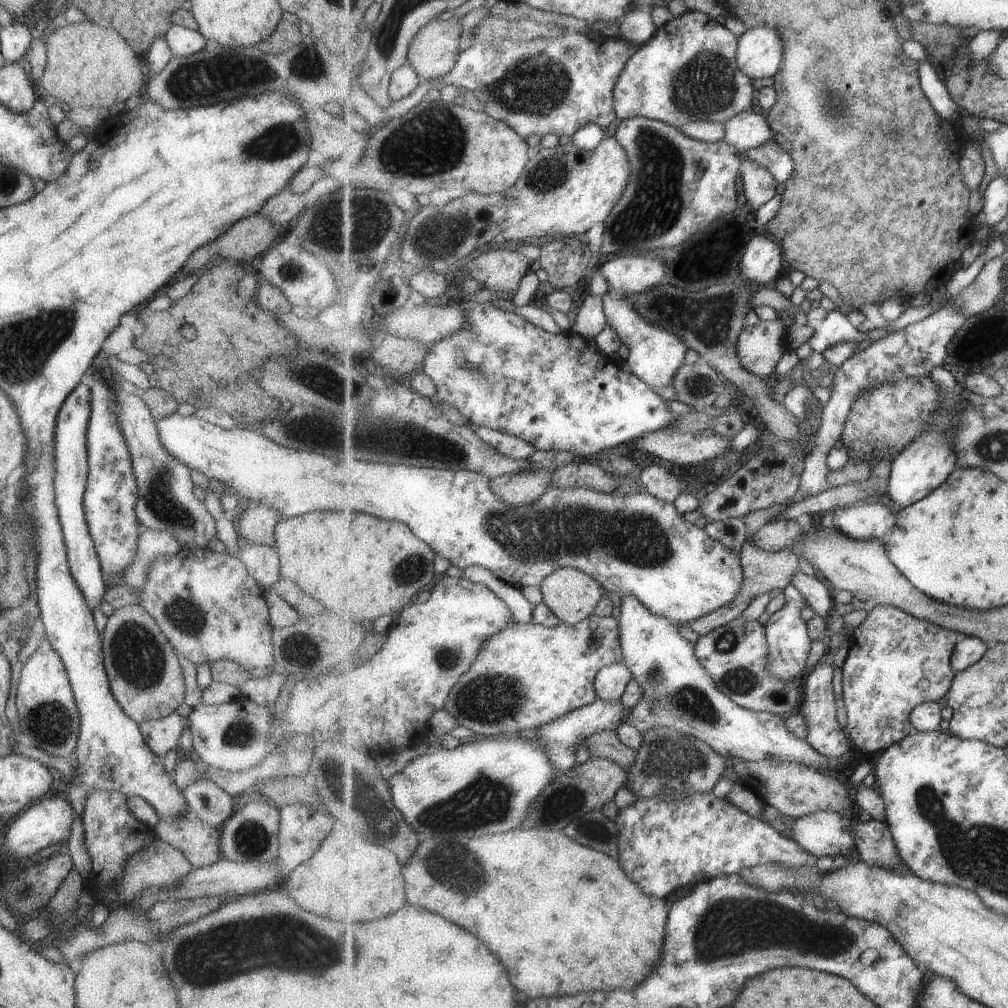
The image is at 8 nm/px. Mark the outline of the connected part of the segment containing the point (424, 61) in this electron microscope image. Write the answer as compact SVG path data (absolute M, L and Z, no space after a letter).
M462 18L432 21L413 36L407 61L423 81L447 76L455 68L459 55Z

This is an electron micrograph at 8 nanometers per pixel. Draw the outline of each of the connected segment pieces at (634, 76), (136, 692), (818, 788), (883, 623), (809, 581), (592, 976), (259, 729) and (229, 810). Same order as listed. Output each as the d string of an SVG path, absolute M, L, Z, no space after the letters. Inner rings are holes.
M687 10L683 15L666 22L658 28L657 34L655 34L649 42L646 42L639 49L639 52L636 52L631 57L631 60L629 60L625 70L623 70L622 75L619 77L614 90L614 105L618 118L622 120L633 117L645 117L666 122L667 124L674 125L675 128L680 129L689 121L727 122L727 120L735 118L735 115L738 115L743 111L751 111L753 104L755 104L755 84L753 84L753 78L747 76L747 74L739 68L739 63L737 62L739 40L740 37L737 36L737 34L733 34L733 32L729 31L729 28L721 26L719 22L716 22L710 16L707 16L705 12Z
M139 604L125 605L107 617L101 633L101 654L113 698L137 724L163 718L183 702L185 683L173 647Z
M769 756L760 761L748 761L735 757L735 772L739 776L738 780L741 780L743 784L747 784L749 788L753 788L767 805L775 807L782 816L788 819L803 818L803 816L809 816L809 814L815 814L815 812L819 811L827 812L827 810L849 815L852 802L856 802L856 800L851 801L847 788L844 788L837 778L825 776L825 774L821 774L821 771L806 764L794 763Z
M879 605L871 609L866 619L855 628L847 658L841 667L846 733L854 746L867 754L882 753L914 731L911 712L915 708L927 701L944 702L956 675L952 656L963 637L955 630L915 618L893 606Z
M797 571L797 574L791 578L791 585L799 588L799 592L807 598L809 605L817 614L823 618L829 618L835 613L833 596L835 591L827 582L821 580L818 576L808 576L803 572Z
M533 826L533 828L527 828L527 830L517 828L517 830L495 834L495 836L481 836L481 838L467 838L467 840L448 838L446 832L435 834L435 836L427 836L427 834L417 831L416 833L419 848L413 854L411 862L403 866L403 876L407 880L407 900L409 900L409 904L427 908L431 912L439 912L441 916L449 918L451 922L463 926L467 932L479 936L487 944L487 948L491 948L491 952L495 952L499 956L499 960L507 968L513 984L521 992L525 992L529 999L539 998L541 994L543 996L551 994L551 996L548 996L551 998L552 996L571 996L571 994L577 996L577 994L585 994L585 992L603 992L603 990L613 992L613 990L621 990L621 988L635 990L635 986L639 986L643 980L647 980L647 976L653 974L657 964L661 962L665 934L667 934L665 928L667 928L667 922L669 922L671 904L667 898L647 896L639 888L639 884L635 884L631 880L631 876L623 870L619 860L585 846L579 841L571 840L561 830L549 830L549 828L541 828L541 826Z
M237 697L220 705L199 703L186 718L191 730L192 755L199 757L206 765L231 772L243 772L261 764L265 756L275 751L275 746L267 742L271 712L246 698Z
M195 780L181 789L193 817L209 826L220 828L233 812L233 797L210 780Z

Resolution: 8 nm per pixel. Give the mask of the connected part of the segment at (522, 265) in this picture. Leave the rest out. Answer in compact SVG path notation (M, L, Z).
M499 248L477 257L467 278L475 278L483 282L483 287L512 297L519 292L521 280L530 268L531 262L521 253Z

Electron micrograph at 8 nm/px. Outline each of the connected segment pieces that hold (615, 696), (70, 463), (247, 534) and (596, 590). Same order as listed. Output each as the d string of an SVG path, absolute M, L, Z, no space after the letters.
M615 662L615 664L605 666L596 678L598 698L619 702L633 677L631 668L625 662Z
M84 381L65 397L63 404L59 407L54 426L53 466L55 466L55 476L53 476L53 490L55 492L55 508L57 508L67 552L69 574L71 574L75 586L79 588L85 604L92 611L102 601L101 596L107 588L103 582L100 562L88 531L82 502L89 472L86 434L89 424L90 400L91 394Z
M253 504L243 512L238 511L238 515L238 534L243 543L249 542L275 547L275 524L283 518L280 512L262 504Z
M573 567L558 568L551 576L543 580L540 586L543 602L557 614L561 623L575 626L595 615L597 604L607 594L604 586L590 574Z

